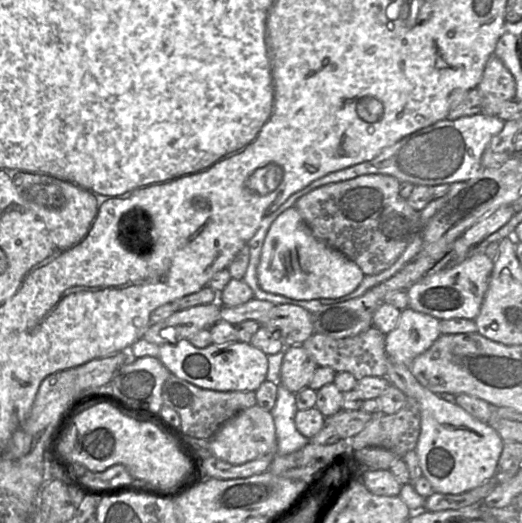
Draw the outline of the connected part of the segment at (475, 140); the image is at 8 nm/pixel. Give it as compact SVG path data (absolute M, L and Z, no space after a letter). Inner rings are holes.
M481 113L472 116L463 116L455 120L440 120L428 127L407 135L395 144L383 149L372 160L329 173L313 181L302 190L294 193L282 205L280 205L278 209L262 220L257 232L247 243L250 251L250 259L243 280L253 291L254 298L272 302L274 305L296 305L306 309L310 313L315 313L322 307L319 299L294 300L282 295L268 293L262 290L258 283L257 268L260 262L262 247L267 232L273 221L285 210L294 206L299 198L321 186L333 182L353 179L365 174L386 174L397 178L400 182L410 182L414 185L427 186L439 184L450 185L455 182L467 181L475 177L482 169L482 154L492 137L503 129L504 123L505 120L502 120L497 116L489 116Z

